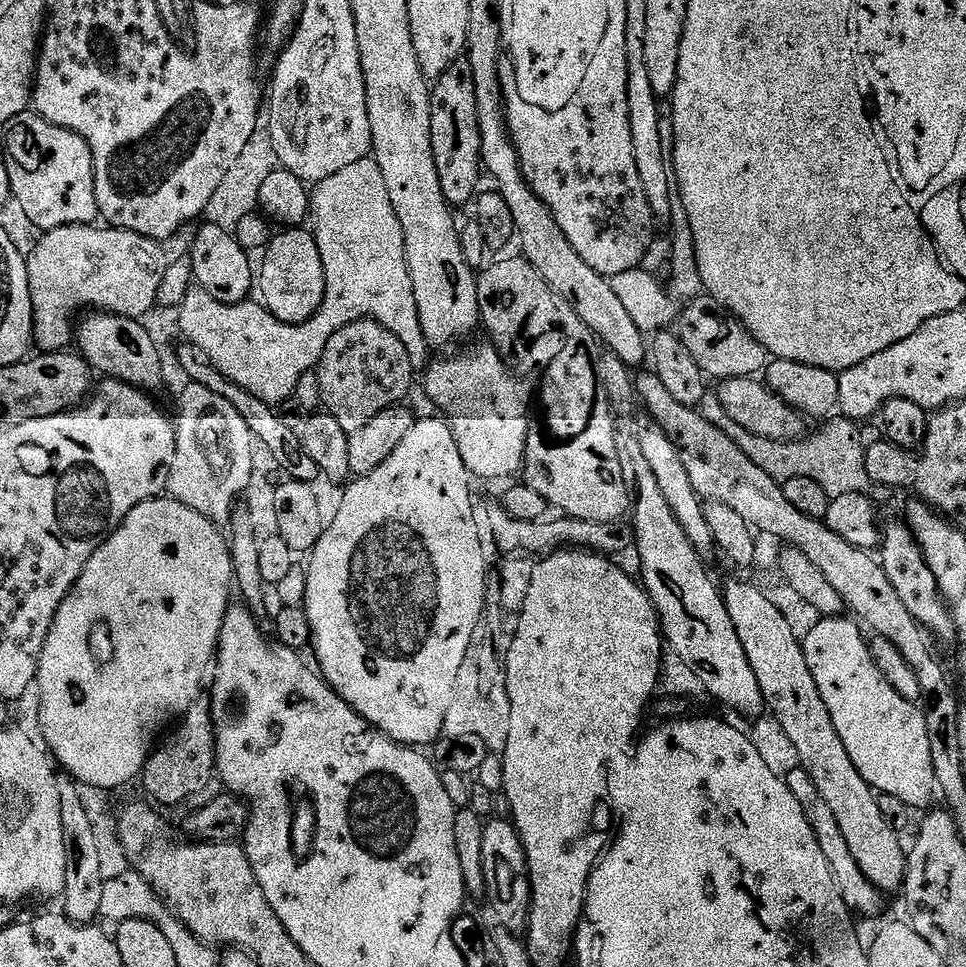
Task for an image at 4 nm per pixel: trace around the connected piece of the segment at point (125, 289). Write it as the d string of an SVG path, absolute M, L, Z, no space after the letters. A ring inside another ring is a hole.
M71 224L50 228L41 236L44 237L37 242L36 249L32 253L29 251L26 256L28 285L32 295L32 335L35 347L41 353L65 351L73 343L74 325L85 310L111 312L113 316L140 320L151 308L157 307L158 290L170 263L170 256L160 249L163 247L157 241L142 234L128 232L125 228L96 224Z

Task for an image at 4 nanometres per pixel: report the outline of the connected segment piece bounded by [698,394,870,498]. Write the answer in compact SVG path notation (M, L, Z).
M709 394L704 397L703 404L699 405L699 412L710 421L722 434L726 434L741 450L766 474L770 474L778 481L790 478L814 478L822 490L831 498L842 494L867 493L870 481L866 474L866 440L860 437L861 425L855 420L847 418L832 418L821 432L813 431L798 440L771 440L758 438L758 434L750 434L743 426L738 426L730 414L722 406L719 395Z

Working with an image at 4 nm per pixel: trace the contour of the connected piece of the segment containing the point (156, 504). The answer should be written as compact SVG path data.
M157 498L147 500L130 514L114 530L114 534L105 544L98 546L86 562L86 570L78 578L78 582L70 590L70 594L58 606L58 614L54 618L54 626L50 626L50 634L46 638L46 646L40 655L40 669L36 675L38 692L40 688L40 728L44 731L43 743L50 753L53 761L61 769L64 768L73 781L88 784L91 787L114 790L132 779L139 777L144 770L144 763L154 751L157 743L156 735L173 722L179 721L184 713L197 707L200 695L205 695L206 685L214 672L216 663L216 650L220 646L222 624L228 614L234 597L234 577L232 574L232 549L219 527L207 520L202 514L190 510L190 506L177 504L171 498Z

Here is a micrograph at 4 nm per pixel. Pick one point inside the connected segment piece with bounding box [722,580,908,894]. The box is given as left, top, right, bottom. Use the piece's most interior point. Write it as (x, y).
(777, 654)

